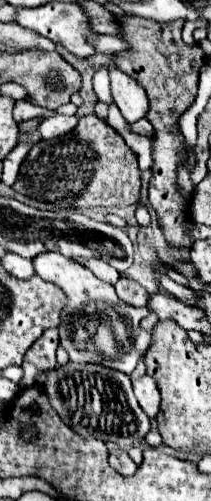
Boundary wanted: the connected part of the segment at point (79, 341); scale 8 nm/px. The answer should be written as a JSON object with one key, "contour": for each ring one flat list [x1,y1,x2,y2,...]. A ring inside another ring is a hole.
{"contour":[[40,253,32,259,36,273,50,281,56,283,68,293,68,303,66,303,66,313,62,313,62,321,58,325,60,329,60,345,68,351,70,361,78,363,98,363,98,365,108,365,112,369,118,369,126,375,130,375,140,359,140,355,148,349,150,345,150,333,140,329,140,321,148,315,148,309,134,309,126,305,122,299,116,297,116,291,110,283,100,281,88,267,80,265,74,259,64,257,62,253],[88,323,90,327,110,327,114,337,96,337,94,333,88,333]]}

